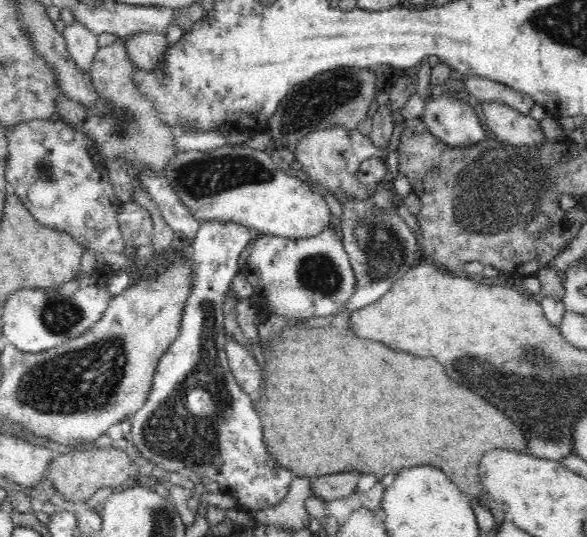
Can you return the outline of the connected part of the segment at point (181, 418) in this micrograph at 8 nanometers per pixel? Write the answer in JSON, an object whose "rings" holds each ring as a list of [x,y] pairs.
{"rings":[[[203,222],[203,224],[200,224],[197,236],[195,236],[195,240],[191,242],[193,254],[189,261],[192,263],[190,266],[190,268],[192,268],[192,285],[190,286],[189,294],[183,305],[183,310],[181,311],[178,335],[173,339],[173,342],[170,342],[165,354],[161,355],[161,360],[157,363],[157,370],[155,370],[155,376],[153,376],[153,384],[151,384],[151,390],[149,390],[149,396],[147,396],[145,404],[131,417],[131,433],[133,444],[137,445],[137,449],[141,451],[141,455],[149,459],[149,461],[163,465],[163,467],[169,471],[179,471],[186,477],[191,472],[201,478],[209,477],[219,484],[219,490],[222,494],[235,496],[235,498],[242,503],[244,509],[265,510],[265,508],[269,508],[269,506],[277,506],[277,502],[281,502],[281,500],[287,496],[293,474],[289,469],[283,468],[274,458],[271,458],[269,453],[265,450],[263,431],[261,431],[261,417],[258,416],[258,412],[253,408],[253,398],[250,394],[241,389],[240,384],[238,384],[229,367],[225,348],[226,334],[225,328],[223,327],[224,310],[222,306],[225,302],[226,292],[230,289],[233,278],[237,276],[237,270],[239,270],[239,256],[241,256],[241,252],[245,250],[245,246],[249,244],[250,239],[252,239],[252,237],[249,229],[244,228],[244,226],[230,224],[230,222],[229,224],[220,224],[220,222]]]}

